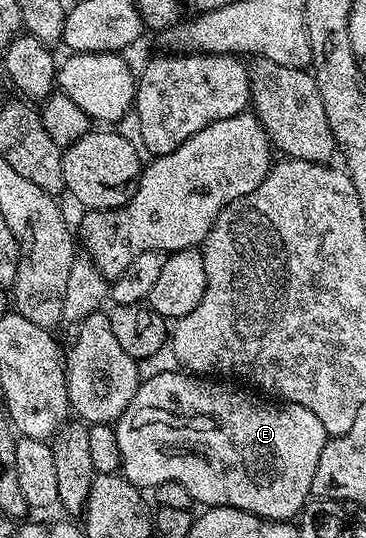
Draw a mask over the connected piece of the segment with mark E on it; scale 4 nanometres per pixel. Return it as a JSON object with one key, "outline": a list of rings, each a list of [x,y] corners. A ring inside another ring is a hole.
{"outline":[[[184,370],[177,372],[157,372],[150,380],[142,379],[137,385],[137,392],[131,398],[127,410],[115,421],[117,434],[117,449],[121,466],[120,475],[132,482],[136,488],[152,490],[161,484],[175,482],[191,494],[191,498],[198,505],[205,508],[234,508],[255,514],[264,520],[292,521],[305,507],[311,496],[311,482],[315,478],[315,466],[319,466],[319,454],[323,454],[323,446],[326,442],[326,434],[323,430],[323,422],[311,414],[311,410],[303,410],[298,404],[287,404],[284,402],[266,402],[264,399],[252,400],[245,392],[237,388],[228,388],[228,383],[218,382],[213,378],[202,378],[196,374],[190,374]]]}

